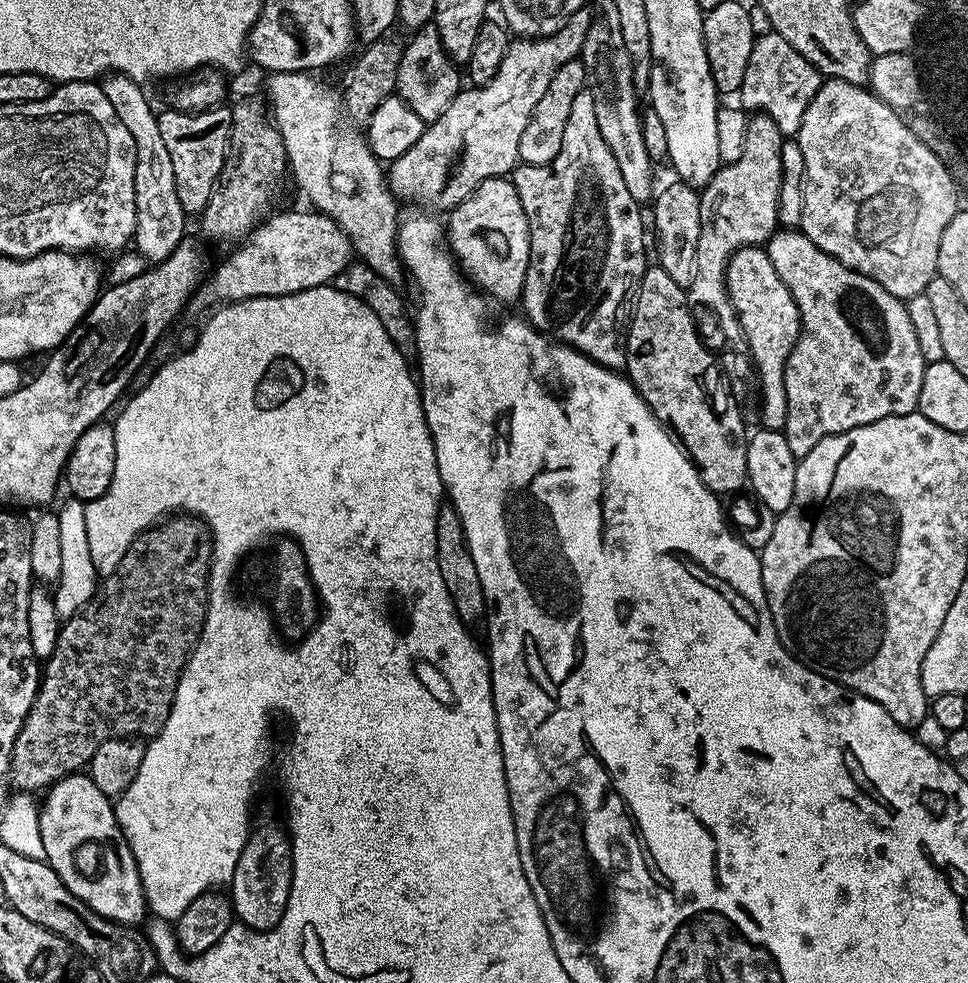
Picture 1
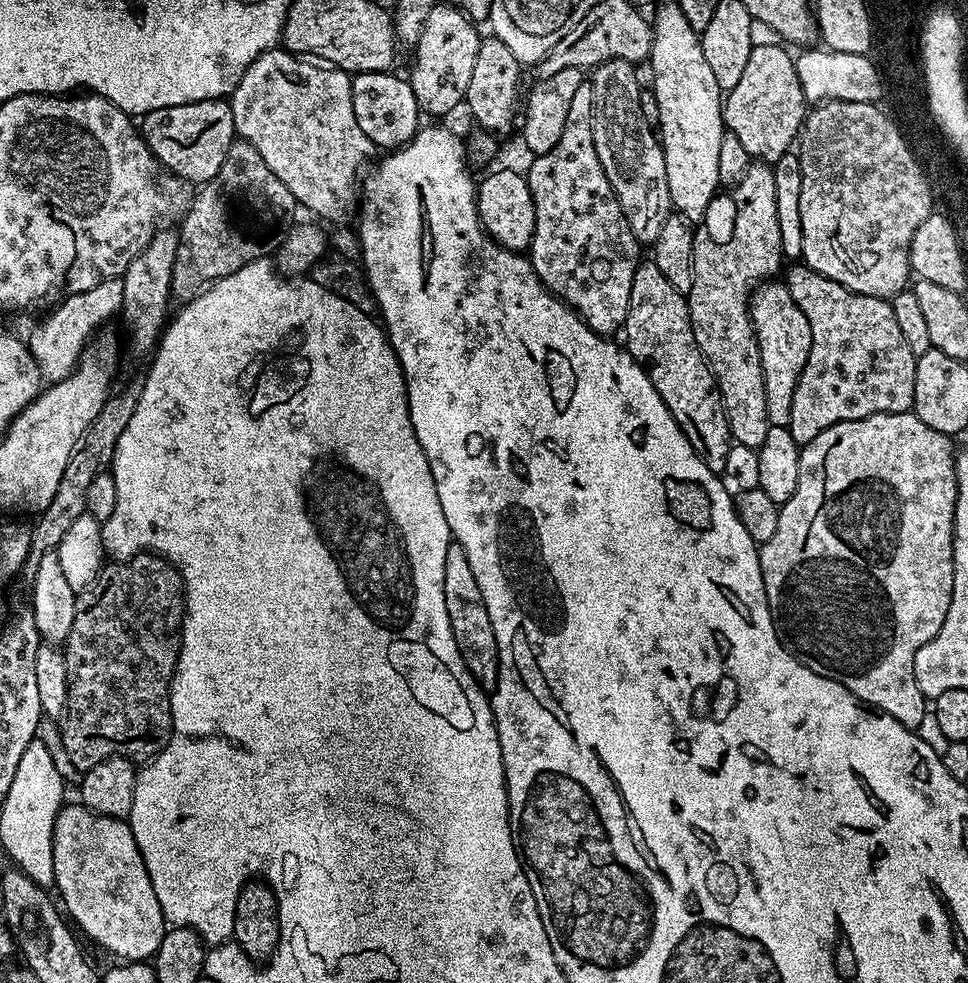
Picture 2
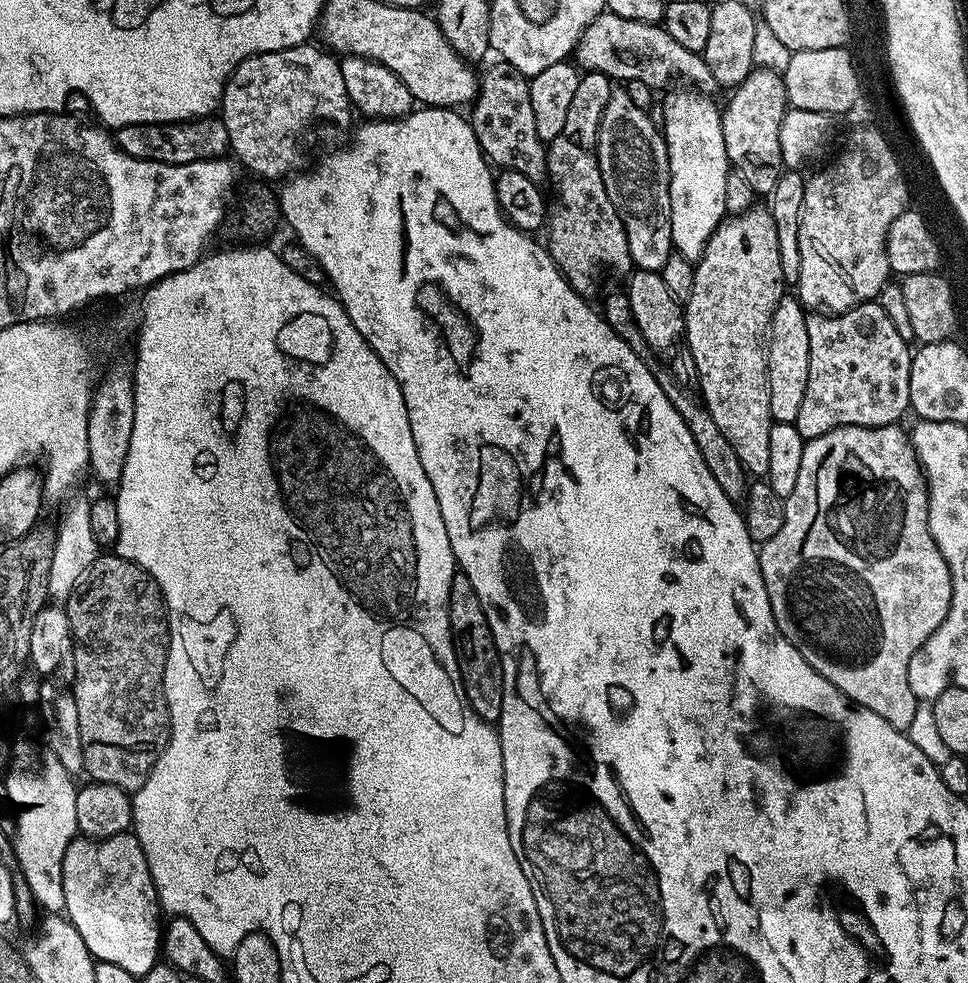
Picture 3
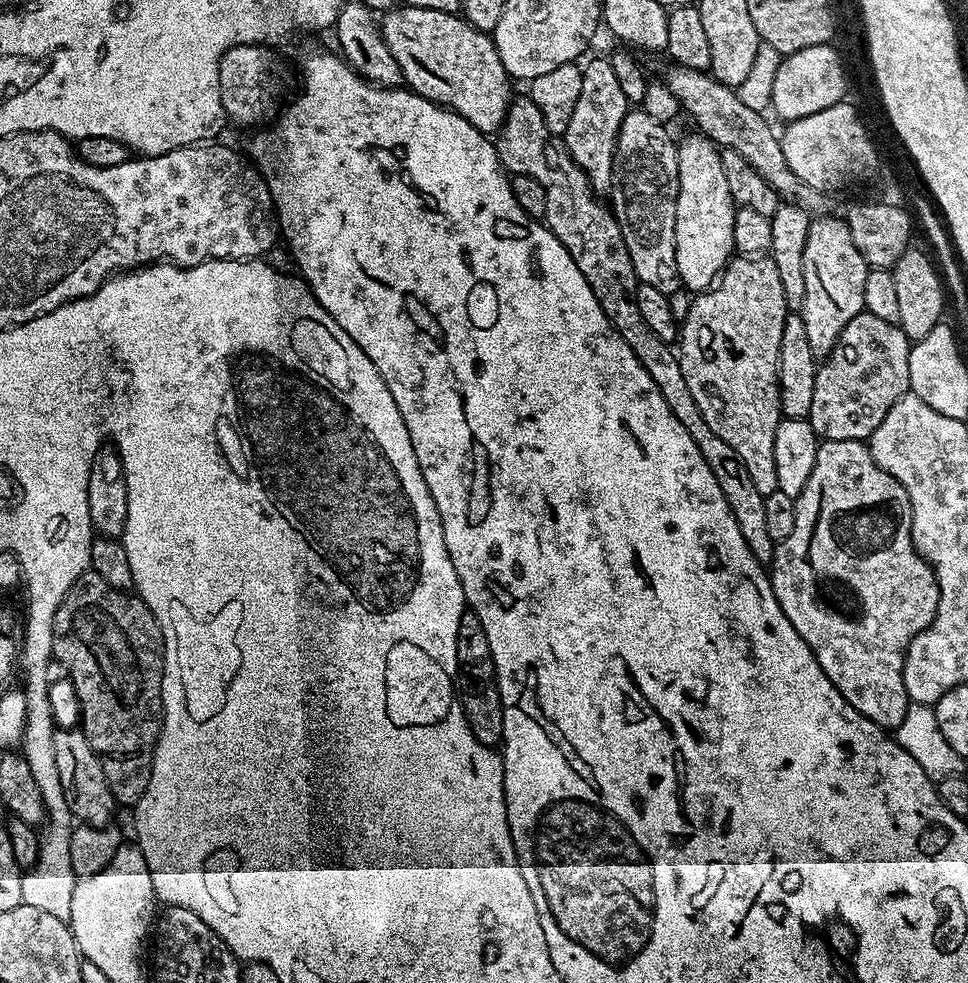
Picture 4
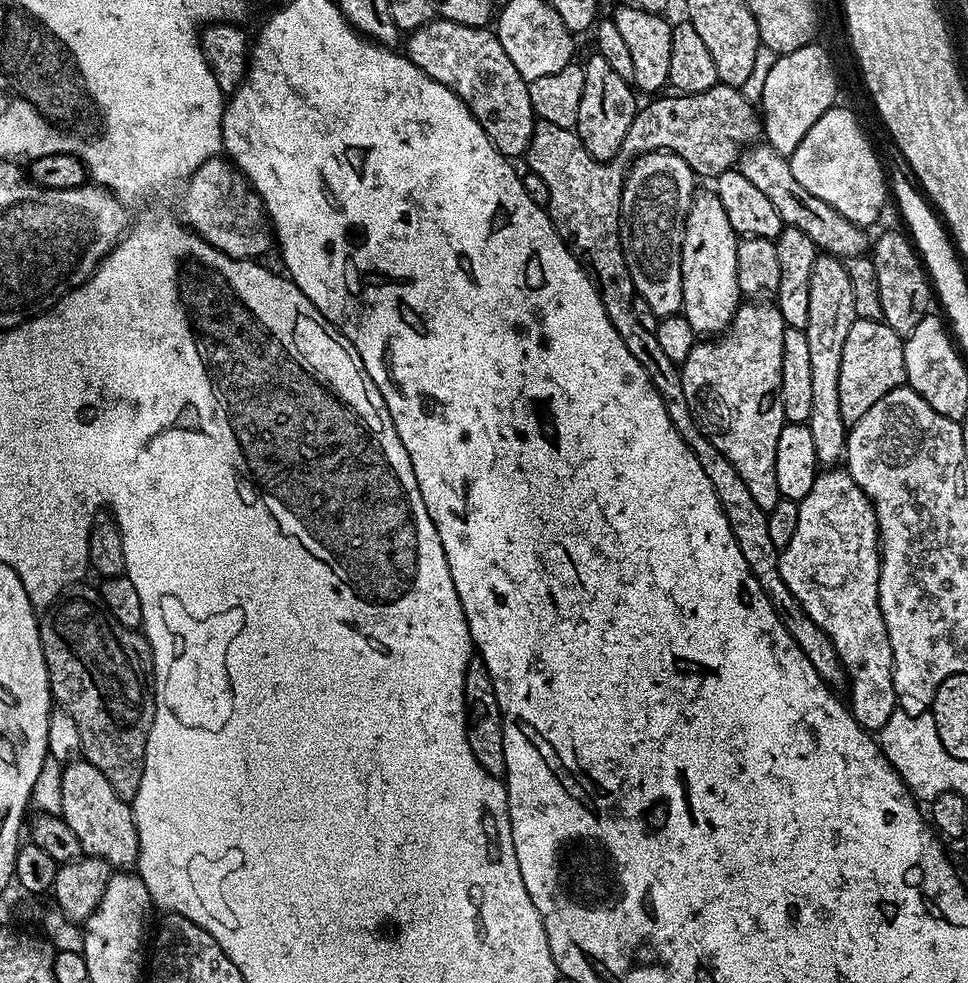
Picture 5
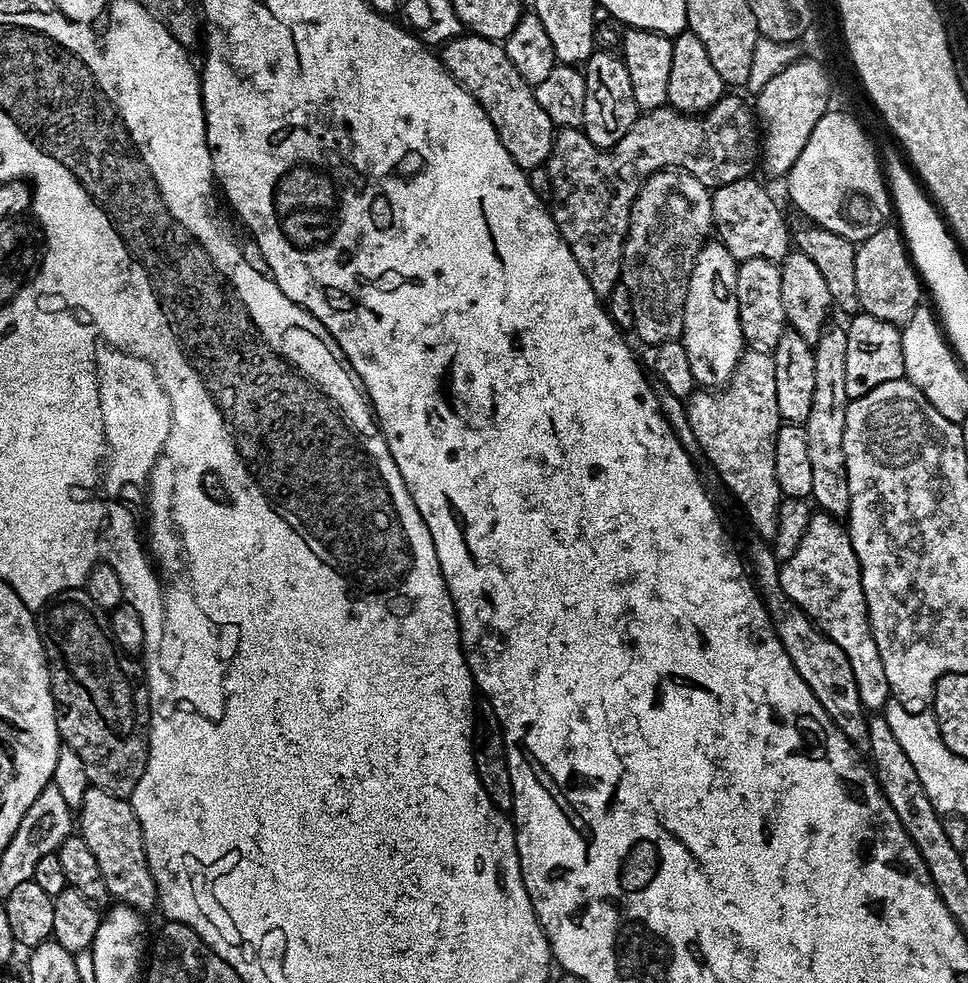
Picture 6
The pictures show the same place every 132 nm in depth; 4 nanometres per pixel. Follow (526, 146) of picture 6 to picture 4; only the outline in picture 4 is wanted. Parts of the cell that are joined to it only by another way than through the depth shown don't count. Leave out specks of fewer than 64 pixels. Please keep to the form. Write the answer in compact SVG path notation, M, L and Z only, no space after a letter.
M397 6L391 12L383 13L380 20L380 32L384 35L386 46L390 46L390 54L398 58L398 66L402 66L404 84L420 96L436 104L451 108L466 122L485 134L499 133L508 113L508 105L514 99L513 81L510 79L506 66L502 66L502 58L498 58L496 43L491 35L478 31L464 19L463 15L442 10L426 10Z

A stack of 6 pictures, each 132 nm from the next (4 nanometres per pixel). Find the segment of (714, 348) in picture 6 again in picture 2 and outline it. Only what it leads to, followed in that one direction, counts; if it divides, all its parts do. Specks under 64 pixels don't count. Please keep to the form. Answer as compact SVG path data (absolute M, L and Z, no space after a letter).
M674 2L664 4L656 12L656 20L651 21L652 26L652 55L650 57L650 65L652 64L652 83L650 89L657 96L658 114L660 122L658 125L658 139L664 146L664 157L666 158L666 182L670 190L670 198L672 199L672 207L679 215L683 216L689 222L699 222L704 219L704 211L706 206L712 199L718 195L718 189L721 187L718 178L718 149L722 146L722 138L726 131L724 126L724 110L722 107L722 93L718 82L714 82L714 73L710 71L710 66L706 62L706 54L702 54L702 46L700 45L700 37L690 26L690 22L686 22L686 17L682 14L682 10Z

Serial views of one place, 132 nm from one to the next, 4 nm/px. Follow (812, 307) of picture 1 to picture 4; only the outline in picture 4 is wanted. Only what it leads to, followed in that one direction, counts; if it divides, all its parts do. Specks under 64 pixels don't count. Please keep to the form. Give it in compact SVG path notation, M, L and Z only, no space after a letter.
M859 312L840 332L831 354L823 357L814 378L814 398L806 419L821 441L862 440L882 426L890 406L909 395L910 341L899 324Z

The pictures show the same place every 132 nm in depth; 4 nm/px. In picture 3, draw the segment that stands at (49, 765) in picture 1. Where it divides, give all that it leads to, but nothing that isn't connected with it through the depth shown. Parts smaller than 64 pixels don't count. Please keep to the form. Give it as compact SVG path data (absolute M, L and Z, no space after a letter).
M100 554L68 596L66 611L72 631L76 675L70 691L78 706L84 772L92 775L89 777L93 781L135 794L148 781L154 762L158 762L172 735L172 720L168 717L164 697L164 667L168 661L168 613L164 611L164 599L154 578L150 578L136 560Z

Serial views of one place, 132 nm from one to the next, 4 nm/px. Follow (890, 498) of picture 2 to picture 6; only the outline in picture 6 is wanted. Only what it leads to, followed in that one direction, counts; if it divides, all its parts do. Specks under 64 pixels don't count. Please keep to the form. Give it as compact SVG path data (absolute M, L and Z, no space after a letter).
M813 511L810 526L806 526L806 534L802 534L802 542L798 542L798 550L780 565L780 585L831 640L842 646L842 654L846 654L850 666L854 666L858 698L862 698L865 709L883 709L890 700L890 682L886 682L886 670L870 630L858 554L854 554L847 527L837 517Z

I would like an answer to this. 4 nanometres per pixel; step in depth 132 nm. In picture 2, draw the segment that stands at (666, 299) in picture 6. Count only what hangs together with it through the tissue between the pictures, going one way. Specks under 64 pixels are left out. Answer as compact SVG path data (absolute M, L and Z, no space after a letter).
M607 60L591 69L592 85L592 133L594 134L594 150L598 150L598 162L602 162L602 170L614 190L620 203L622 214L634 234L637 244L651 246L658 238L658 230L662 230L662 222L673 211L670 190L666 182L666 158L664 146L660 143L653 125L646 122L639 105L639 94L642 83L636 77L637 69L629 60Z

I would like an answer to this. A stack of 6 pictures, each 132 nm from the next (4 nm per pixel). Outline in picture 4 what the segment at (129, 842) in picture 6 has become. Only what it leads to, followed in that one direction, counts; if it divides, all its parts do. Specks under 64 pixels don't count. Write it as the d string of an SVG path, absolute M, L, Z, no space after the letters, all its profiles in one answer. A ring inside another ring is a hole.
M79 727L56 728L54 738L54 766L58 766L58 782L62 804L80 824L102 828L113 823L112 811L118 808L106 776L102 774L100 760L94 754L86 734ZM64 800L64 802L63 802Z

